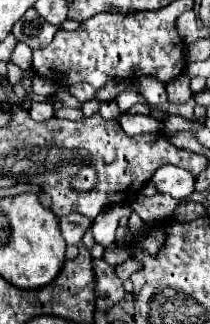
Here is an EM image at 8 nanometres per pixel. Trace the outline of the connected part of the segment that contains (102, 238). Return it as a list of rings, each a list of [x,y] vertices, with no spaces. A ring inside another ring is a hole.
[[[115,204],[115,206],[105,208],[93,220],[93,226],[91,226],[91,232],[93,232],[95,242],[104,248],[111,246],[115,242],[117,220],[121,220],[121,216],[129,218],[131,212],[133,212],[133,208],[129,204]]]

